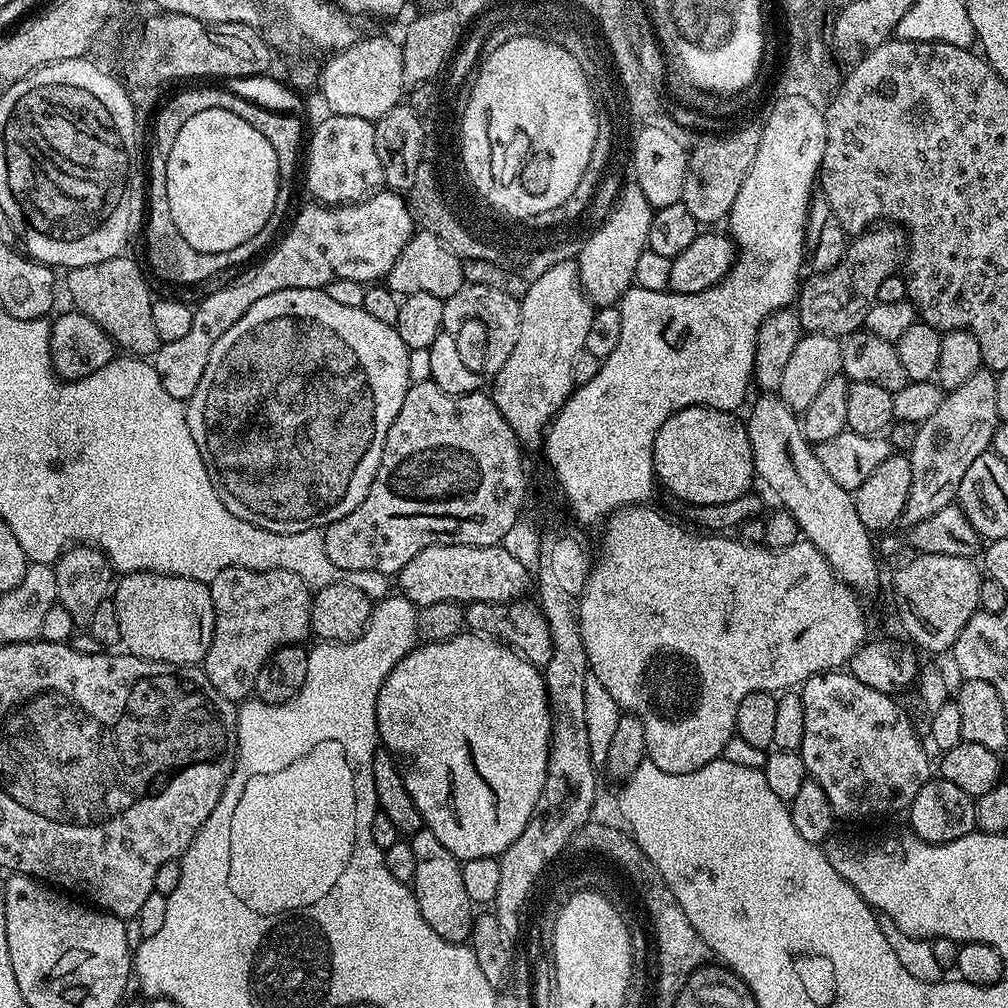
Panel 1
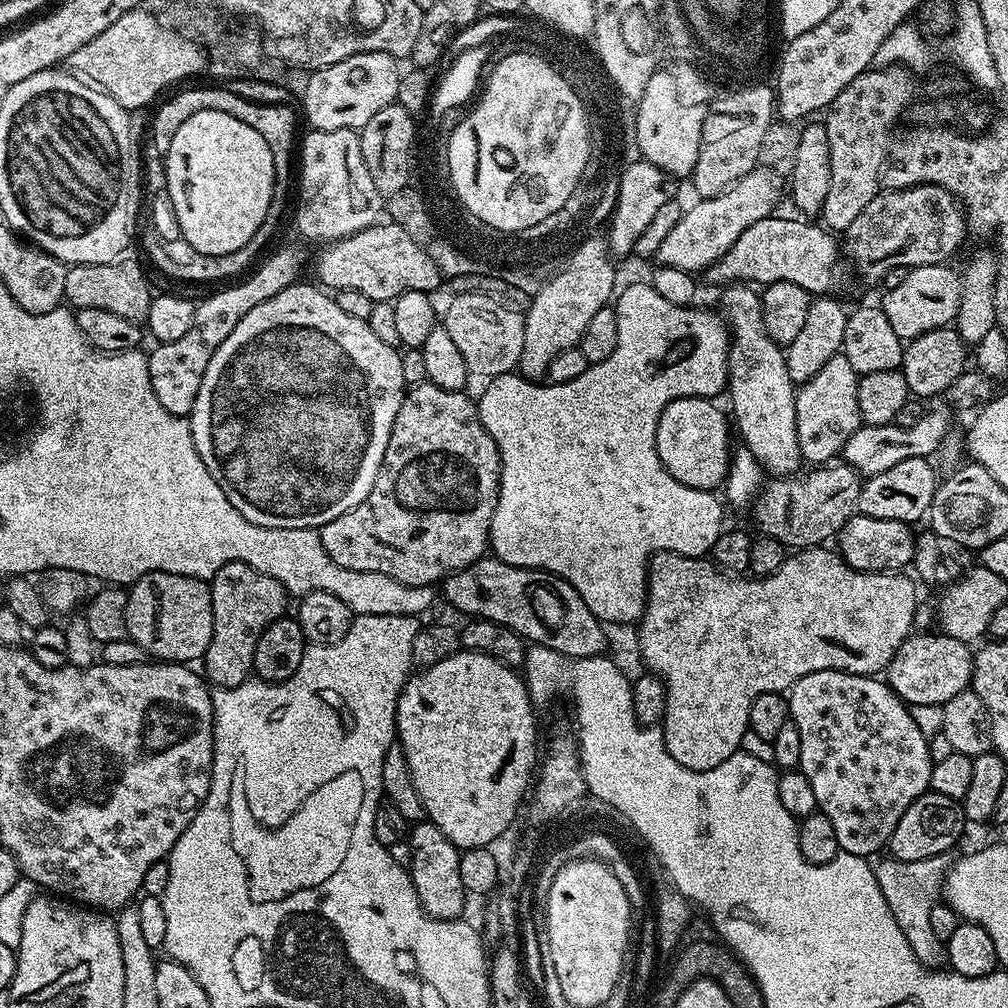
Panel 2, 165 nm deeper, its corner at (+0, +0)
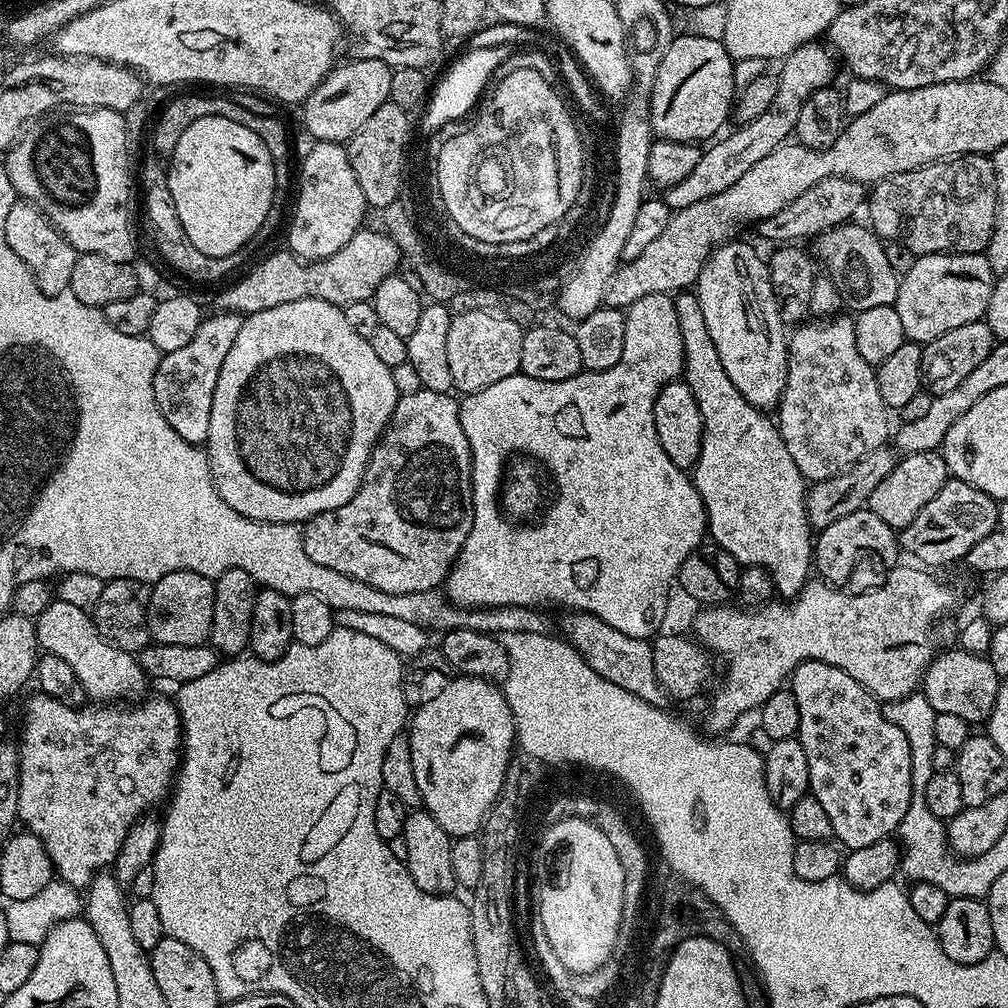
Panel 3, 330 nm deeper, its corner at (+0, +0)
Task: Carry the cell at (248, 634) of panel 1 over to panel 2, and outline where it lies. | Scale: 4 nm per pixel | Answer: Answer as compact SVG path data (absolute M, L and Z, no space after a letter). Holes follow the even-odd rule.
M230 562L219 568L212 575L210 587L214 630L202 661L202 672L209 685L233 688L249 679L254 662L254 646L258 646L262 630L285 615L287 608L284 607L290 603L290 597L275 575L259 572L242 562Z

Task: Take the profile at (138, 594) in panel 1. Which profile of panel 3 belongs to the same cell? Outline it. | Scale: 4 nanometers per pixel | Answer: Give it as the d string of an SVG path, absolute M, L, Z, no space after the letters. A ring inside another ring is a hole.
M171 572L151 585L148 593L148 634L157 644L200 646L212 635L215 583L193 572Z

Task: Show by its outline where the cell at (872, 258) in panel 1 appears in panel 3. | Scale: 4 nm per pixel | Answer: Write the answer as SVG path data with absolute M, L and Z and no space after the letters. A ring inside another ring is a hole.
M984 154L921 164L919 168L881 180L867 197L866 212L867 208L867 223L881 241L906 246L913 257L935 252L980 254L994 230L996 171Z

